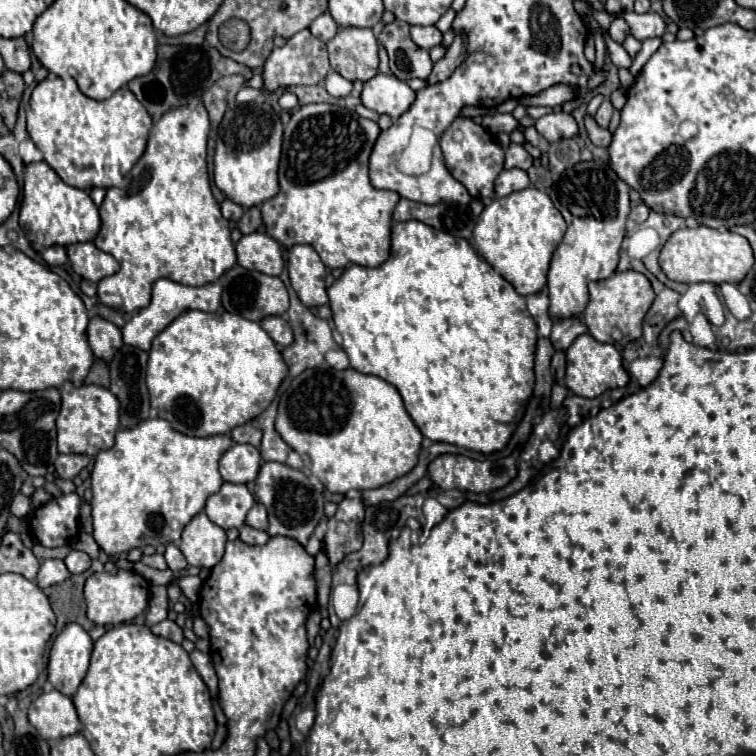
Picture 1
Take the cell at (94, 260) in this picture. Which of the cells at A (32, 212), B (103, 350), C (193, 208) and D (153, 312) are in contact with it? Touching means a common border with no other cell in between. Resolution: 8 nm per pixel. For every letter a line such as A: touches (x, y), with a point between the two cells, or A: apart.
A: touches (79, 242)
B: apart
C: touches (111, 255)
D: apart

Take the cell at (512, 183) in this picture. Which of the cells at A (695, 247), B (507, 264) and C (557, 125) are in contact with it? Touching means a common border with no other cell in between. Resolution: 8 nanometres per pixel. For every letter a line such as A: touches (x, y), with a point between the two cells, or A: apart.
A: apart
B: touches (511, 192)
C: apart

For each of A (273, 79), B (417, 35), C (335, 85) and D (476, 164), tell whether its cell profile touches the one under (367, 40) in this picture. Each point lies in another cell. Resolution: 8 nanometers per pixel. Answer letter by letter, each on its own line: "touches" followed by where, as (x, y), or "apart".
A: touches (328, 56)
B: apart
C: touches (341, 74)
D: apart

